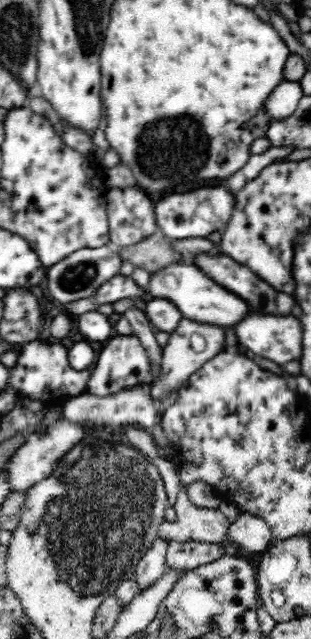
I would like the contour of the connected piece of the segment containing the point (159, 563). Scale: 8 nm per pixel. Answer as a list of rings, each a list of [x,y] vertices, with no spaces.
[[[158,537],[152,546],[142,555],[136,570],[134,570],[134,579],[138,585],[138,592],[145,588],[154,586],[156,581],[171,568],[167,566],[167,546],[160,537]]]

